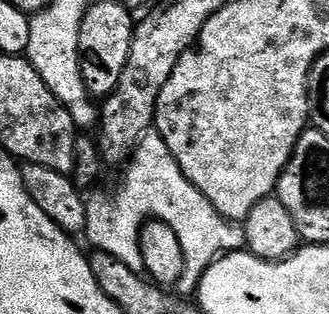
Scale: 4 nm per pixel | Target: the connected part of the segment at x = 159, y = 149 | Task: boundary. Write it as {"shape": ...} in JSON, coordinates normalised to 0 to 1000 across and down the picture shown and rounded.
{"shape":[[[468,411],[444,420],[426,443],[413,484],[389,510],[371,554],[377,554],[377,573],[356,589],[343,621],[271,618],[264,624],[267,662],[261,666],[255,732],[261,761],[283,774],[277,783],[289,796],[334,806],[334,818],[371,831],[371,844],[383,844],[383,857],[426,869],[438,857],[432,793],[426,790],[426,732],[438,726],[438,713],[453,697],[477,697],[517,717],[517,729],[529,729],[532,748],[541,752],[541,771],[553,777],[553,818],[565,818],[553,882],[535,898],[529,917],[532,936],[547,946],[593,943],[602,908],[620,879],[620,860],[641,838],[653,838],[669,815],[696,812],[702,799],[745,796],[739,720],[720,717],[708,701],[678,697],[663,678],[663,666],[650,666],[650,653],[638,653],[638,640],[626,640],[626,627],[614,627],[605,602],[559,561],[541,513],[529,513],[517,475],[505,475],[505,449],[492,449],[492,436]]]}

